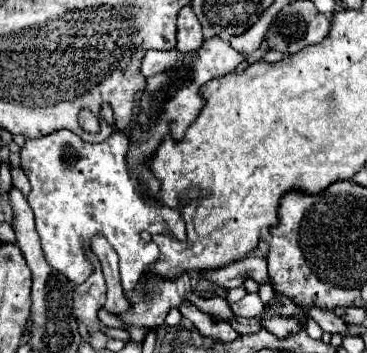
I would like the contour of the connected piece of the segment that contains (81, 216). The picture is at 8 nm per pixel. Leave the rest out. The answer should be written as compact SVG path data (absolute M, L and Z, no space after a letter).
M55 131L47 137L27 139L21 151L21 167L31 181L27 201L35 213L45 259L75 285L83 283L93 273L93 265L87 261L83 245L89 245L89 239L95 233L103 233L117 251L121 285L124 292L128 292L159 257L159 247L153 241L143 241L139 233L145 227L167 229L165 221L181 221L181 229L185 229L179 207L171 209L139 197L139 191L127 173L127 145L127 137L119 131L107 141L93 145L83 143L81 137L71 131Z

